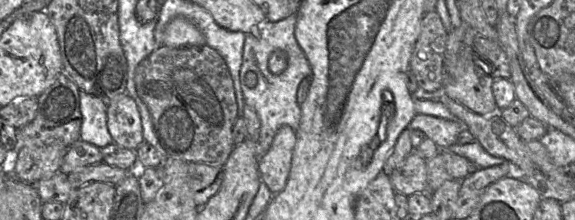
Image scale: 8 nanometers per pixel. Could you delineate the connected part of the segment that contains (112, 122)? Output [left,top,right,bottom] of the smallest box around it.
[107,93,144,150]

